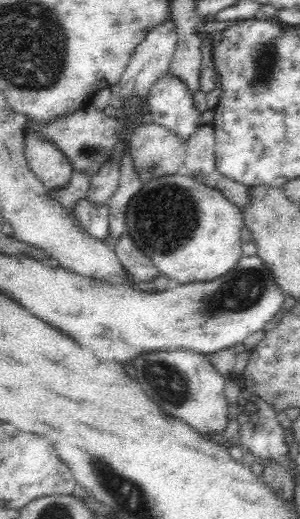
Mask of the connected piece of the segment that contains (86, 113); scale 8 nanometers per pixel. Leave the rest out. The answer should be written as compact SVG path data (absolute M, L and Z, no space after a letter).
M87 105L48 124L40 124L27 117L23 127L24 136L28 131L38 131L42 139L52 141L68 157L74 171L88 171L92 176L100 170L102 164L111 159L112 151L119 140L120 123L118 119L106 115L104 110Z

